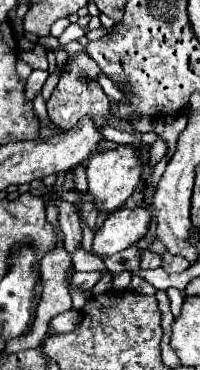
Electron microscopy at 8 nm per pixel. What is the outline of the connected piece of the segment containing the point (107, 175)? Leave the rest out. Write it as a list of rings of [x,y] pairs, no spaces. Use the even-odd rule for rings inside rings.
[[[118,144],[114,150],[98,152],[90,158],[86,174],[88,174],[88,192],[96,198],[96,208],[100,212],[114,212],[118,206],[122,206],[138,188],[142,178],[144,162],[138,154],[138,150],[132,144]]]

